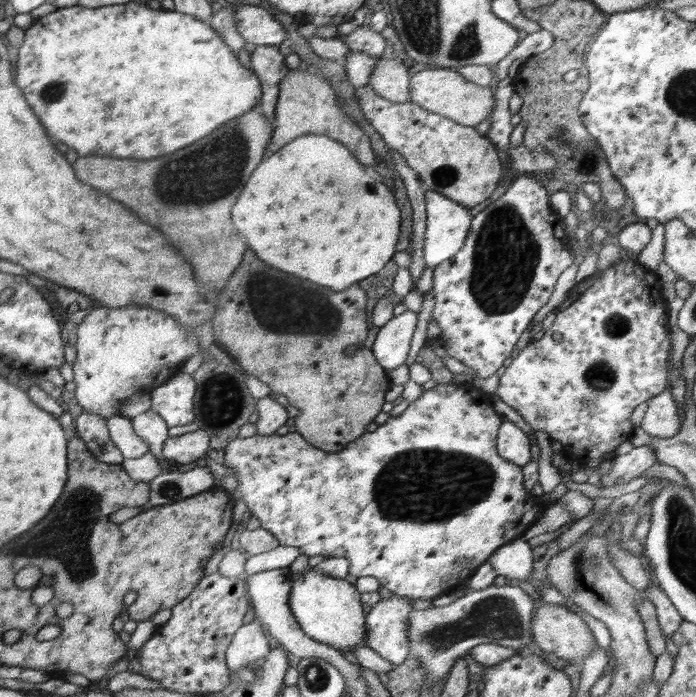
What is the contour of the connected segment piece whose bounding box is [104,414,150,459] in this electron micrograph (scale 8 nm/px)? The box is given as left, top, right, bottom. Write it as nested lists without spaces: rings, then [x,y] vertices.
[[[114,414],[114,416],[104,419],[108,425],[110,439],[114,441],[126,459],[140,458],[142,454],[150,451],[148,443],[134,432],[131,419],[125,418],[122,414]]]

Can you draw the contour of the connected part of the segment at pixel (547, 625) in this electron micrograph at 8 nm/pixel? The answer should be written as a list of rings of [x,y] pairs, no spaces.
[[[550,603],[538,605],[538,609],[534,611],[532,621],[530,621],[530,632],[534,636],[534,645],[539,653],[546,655],[554,652],[560,659],[565,660],[567,664],[582,663],[582,660],[586,659],[590,655],[590,651],[597,646],[588,624],[582,620],[580,615],[569,611],[561,605]]]

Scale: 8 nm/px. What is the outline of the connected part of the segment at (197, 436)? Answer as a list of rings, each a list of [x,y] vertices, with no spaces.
[[[198,430],[176,437],[168,437],[163,444],[162,456],[165,464],[180,464],[189,467],[199,458],[203,458],[209,449],[209,436],[207,432]]]

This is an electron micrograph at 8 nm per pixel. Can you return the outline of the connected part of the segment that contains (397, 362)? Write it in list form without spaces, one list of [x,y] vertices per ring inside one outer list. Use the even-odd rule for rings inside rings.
[[[407,309],[380,328],[371,351],[383,369],[394,370],[406,362],[417,323],[417,314]]]

